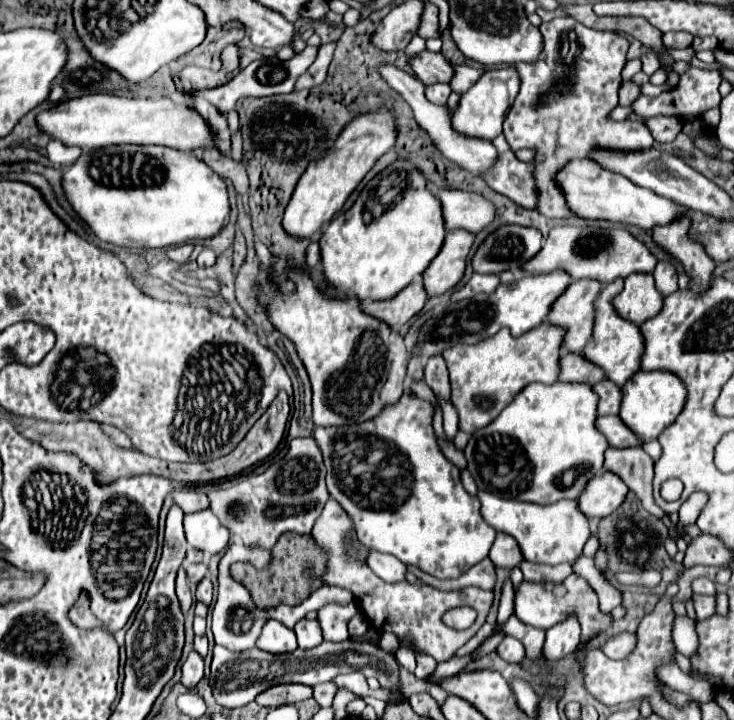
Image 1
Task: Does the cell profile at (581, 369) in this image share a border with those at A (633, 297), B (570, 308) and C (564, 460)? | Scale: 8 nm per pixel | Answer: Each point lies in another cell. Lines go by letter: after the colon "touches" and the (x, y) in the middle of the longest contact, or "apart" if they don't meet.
A: apart
B: touches (573, 351)
C: touches (576, 382)

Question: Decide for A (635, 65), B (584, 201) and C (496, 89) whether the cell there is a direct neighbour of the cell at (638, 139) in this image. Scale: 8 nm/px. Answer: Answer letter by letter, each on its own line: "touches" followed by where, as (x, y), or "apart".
A: touches (621, 71)
B: touches (559, 187)
C: touches (515, 96)

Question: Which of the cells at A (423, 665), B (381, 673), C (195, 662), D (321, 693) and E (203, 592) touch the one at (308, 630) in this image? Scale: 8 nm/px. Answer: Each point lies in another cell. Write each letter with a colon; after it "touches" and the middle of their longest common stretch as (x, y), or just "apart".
A: apart
B: touches (312, 647)
C: apart
D: apart
E: apart

